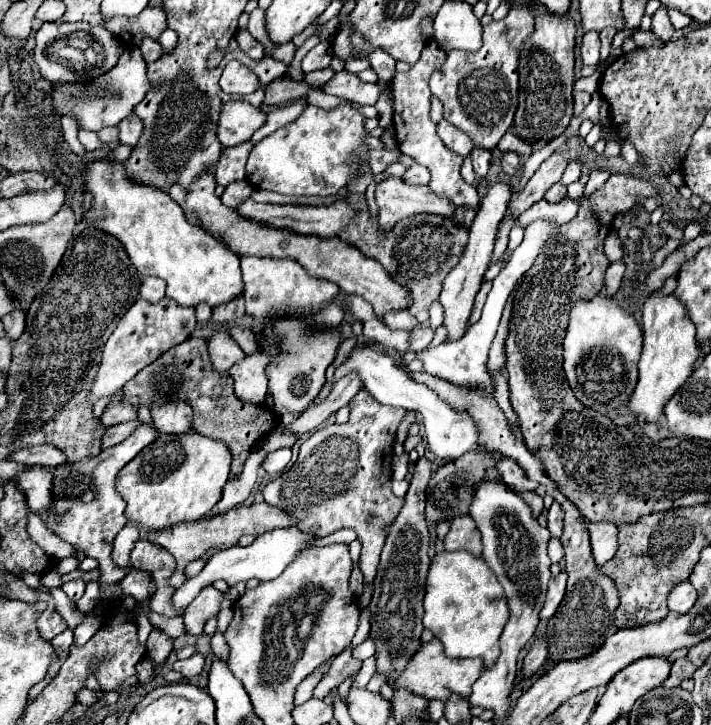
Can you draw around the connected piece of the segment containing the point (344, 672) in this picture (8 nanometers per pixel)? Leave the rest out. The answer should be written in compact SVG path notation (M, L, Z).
M349 646L334 659L314 689L313 698L323 700L334 687L338 687L348 677L356 675L361 667L362 661L353 658L352 648Z

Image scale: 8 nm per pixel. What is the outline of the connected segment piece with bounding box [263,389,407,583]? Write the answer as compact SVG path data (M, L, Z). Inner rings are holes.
M365 389L351 399L349 407L351 417L347 423L317 429L303 441L297 461L267 483L263 497L267 505L279 507L297 519L295 527L303 533L323 537L339 529L353 529L363 545L361 573L371 583L387 537L387 525L391 525L403 505L403 499L397 499L391 491L391 467L395 433L407 411L381 405Z

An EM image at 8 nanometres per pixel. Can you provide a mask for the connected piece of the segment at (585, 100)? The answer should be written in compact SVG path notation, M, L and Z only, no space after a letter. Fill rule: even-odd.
M573 93L573 117L579 117L581 111L589 105L591 101L591 95L589 93Z

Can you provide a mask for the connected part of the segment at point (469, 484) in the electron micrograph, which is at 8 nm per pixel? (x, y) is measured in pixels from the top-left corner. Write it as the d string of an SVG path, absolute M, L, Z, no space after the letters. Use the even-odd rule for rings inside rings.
M477 447L473 451L469 451L467 455L453 459L449 463L445 463L443 467L439 467L427 487L427 523L435 521L453 521L457 515L467 515L475 489L481 481L503 481L499 475L499 455L495 451L489 451L485 447Z

